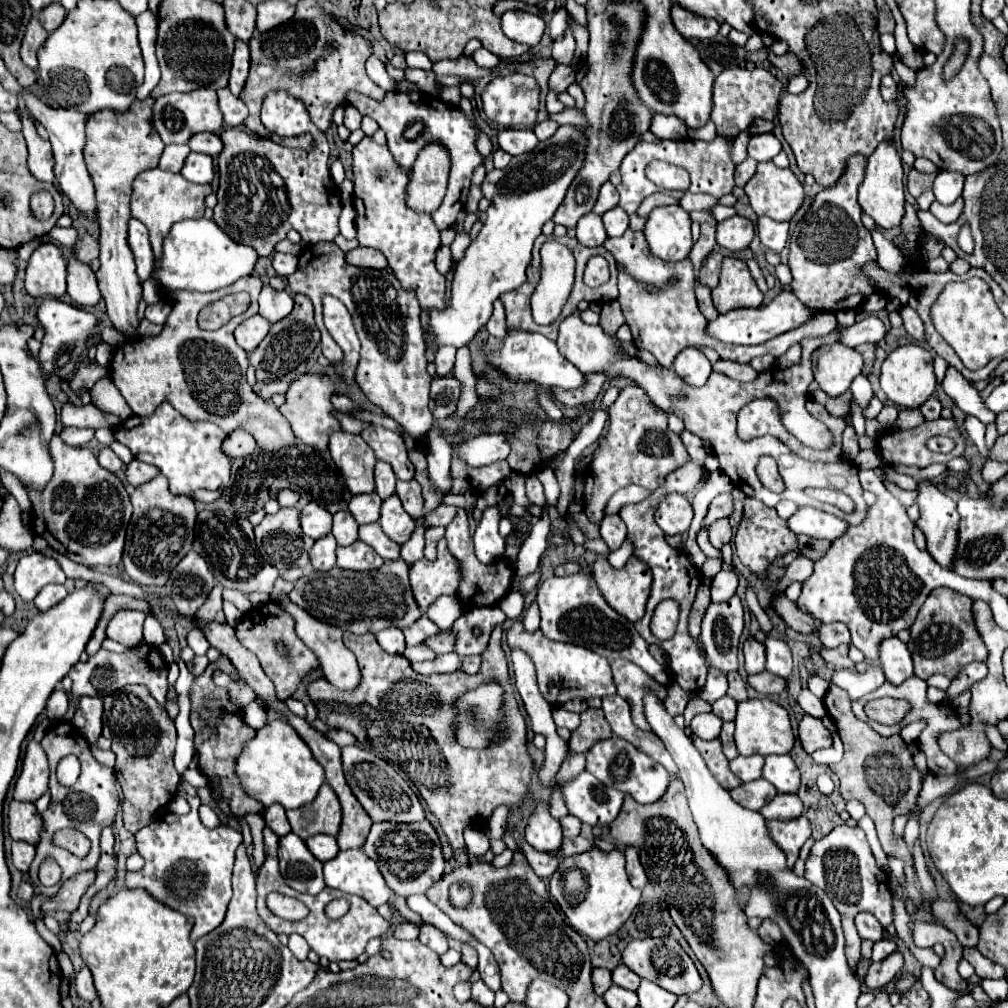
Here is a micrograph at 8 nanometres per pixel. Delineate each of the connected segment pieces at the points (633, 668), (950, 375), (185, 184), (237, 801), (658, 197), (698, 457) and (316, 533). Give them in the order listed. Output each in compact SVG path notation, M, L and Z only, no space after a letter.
M626 660L612 662L612 676L616 682L618 694L632 708L634 724L642 730L650 730L650 726L644 718L644 690L656 690L656 694L660 694L660 700L664 702L668 696L666 686L656 682L654 678L648 678L648 674L644 674L644 670L640 670L636 664L626 662Z
M948 366L946 370L946 378L942 382L942 390L952 398L952 402L966 414L974 414L982 424L990 424L996 420L996 414L992 414L992 410L986 408L980 392L976 390L976 386L966 380L956 368Z
M160 168L144 170L134 180L134 192L132 192L132 218L146 224L150 232L150 244L154 250L154 256L160 256L162 252L162 240L170 232L172 224L188 218L202 218L204 214L204 198L210 194L210 184L194 184L182 178L182 174L164 172Z
M224 654L207 666L206 670L194 680L192 684L192 714L190 714L190 722L192 728L196 732L194 738L194 754L198 758L198 770L206 776L208 786L212 790L212 796L216 802L224 800L230 810L236 816L244 816L244 814L256 814L262 810L262 804L254 798L248 798L246 792L242 790L236 774L234 774L234 760L240 754L240 746L252 738L252 734L256 732L254 728L250 728L242 716L242 710L230 700L230 694L226 688L218 688L212 682L212 674L214 670L224 670L226 674L232 676L234 682L244 684L244 680L236 674L236 668L232 666L232 662L228 662L228 658L224 658Z
M655 193L645 198L645 200L637 209L637 214L645 217L648 216L650 212L656 207L673 204L678 204L678 201L675 198L670 197L664 193Z
M684 430L680 438L682 438L682 442L684 442L684 446L686 446L688 454L690 454L690 458L692 458L694 462L698 462L700 466L704 466L704 462L706 462L706 458L708 458L708 452L706 452L702 440L696 438L696 436L692 436L688 430Z
M308 502L300 512L300 524L306 536L318 540L332 530L332 514L316 502Z

